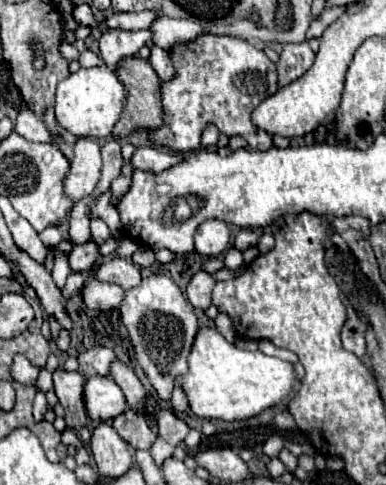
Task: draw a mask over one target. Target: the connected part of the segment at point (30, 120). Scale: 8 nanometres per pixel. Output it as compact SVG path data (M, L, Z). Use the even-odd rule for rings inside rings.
M24 108L18 114L16 132L20 136L24 136L26 140L32 140L32 142L52 142L50 130L46 128L46 124L32 110L28 110L28 108Z

